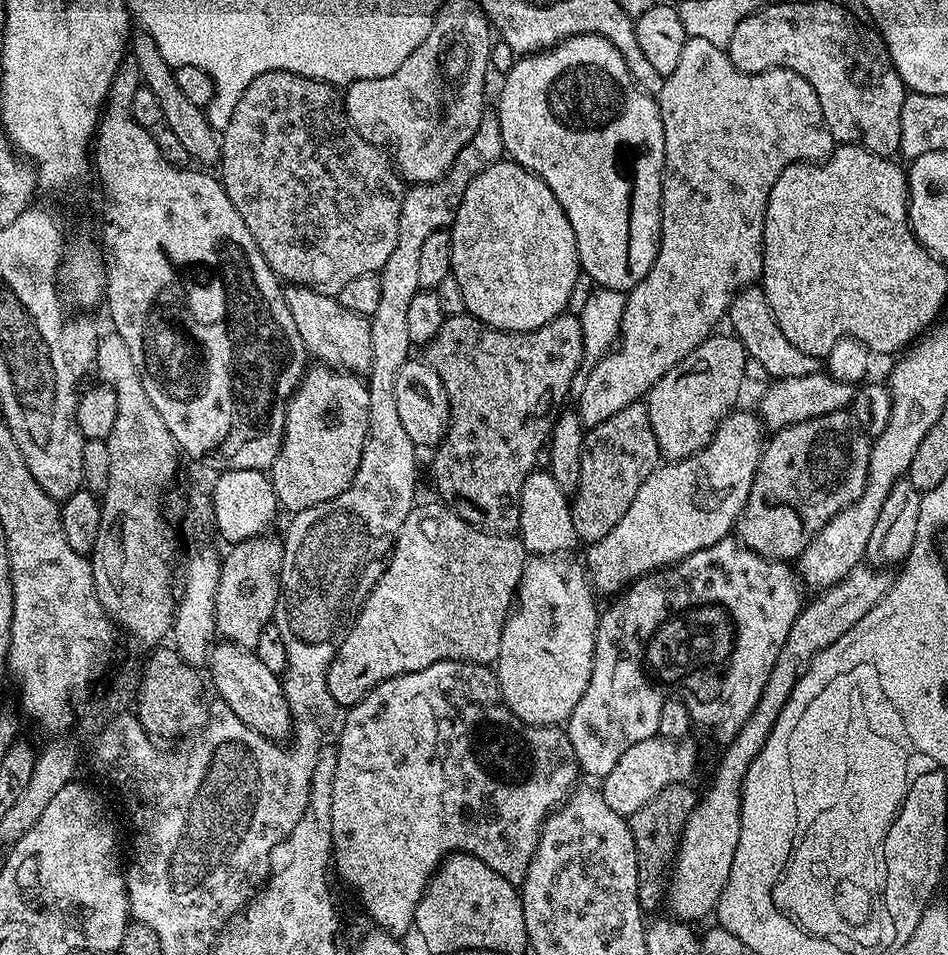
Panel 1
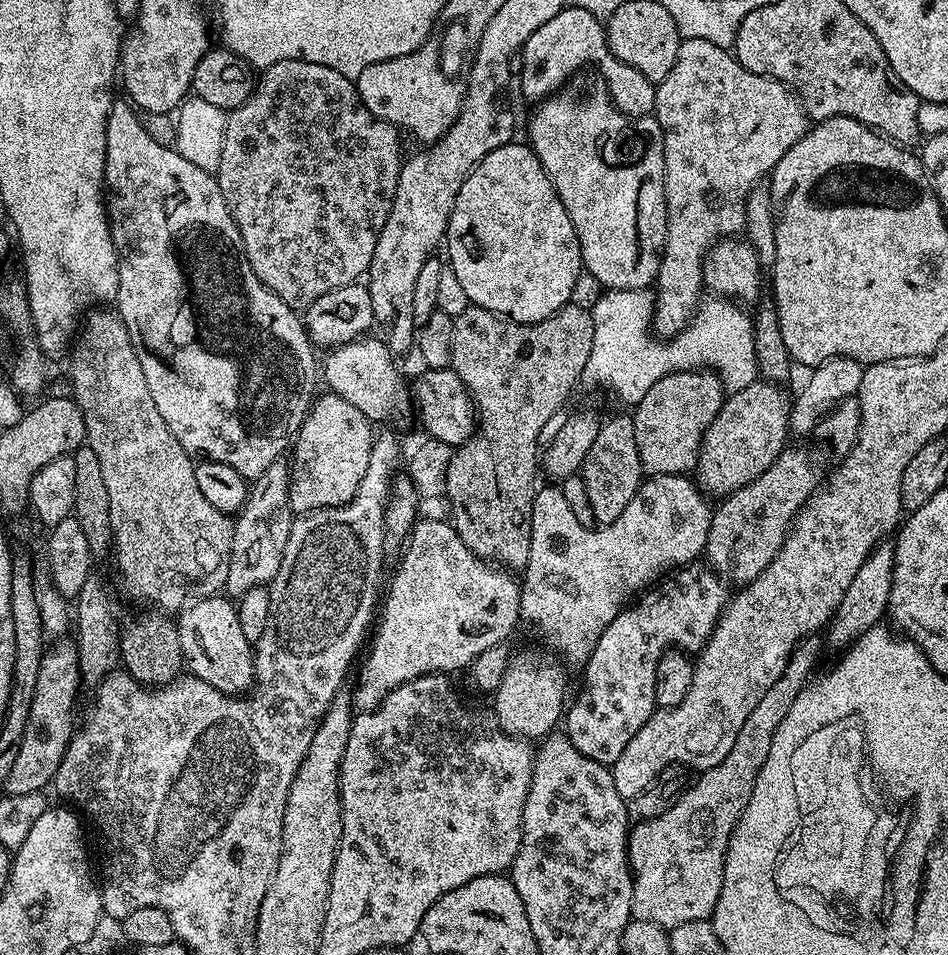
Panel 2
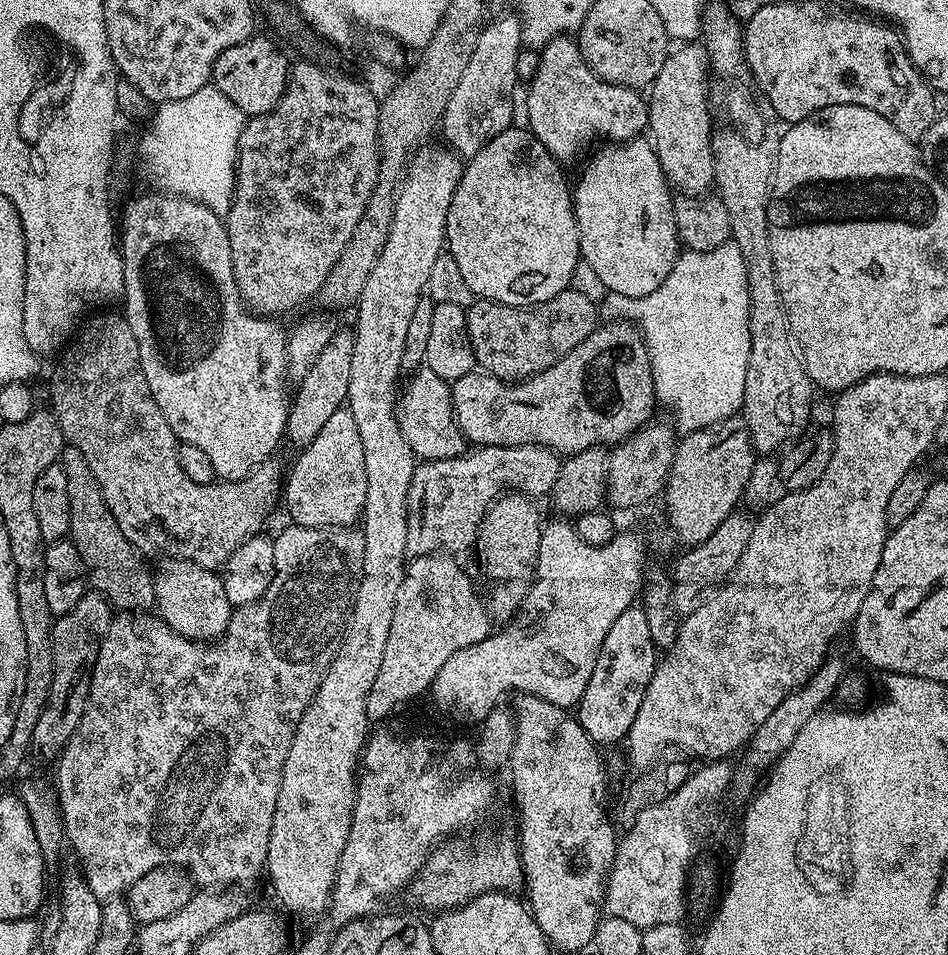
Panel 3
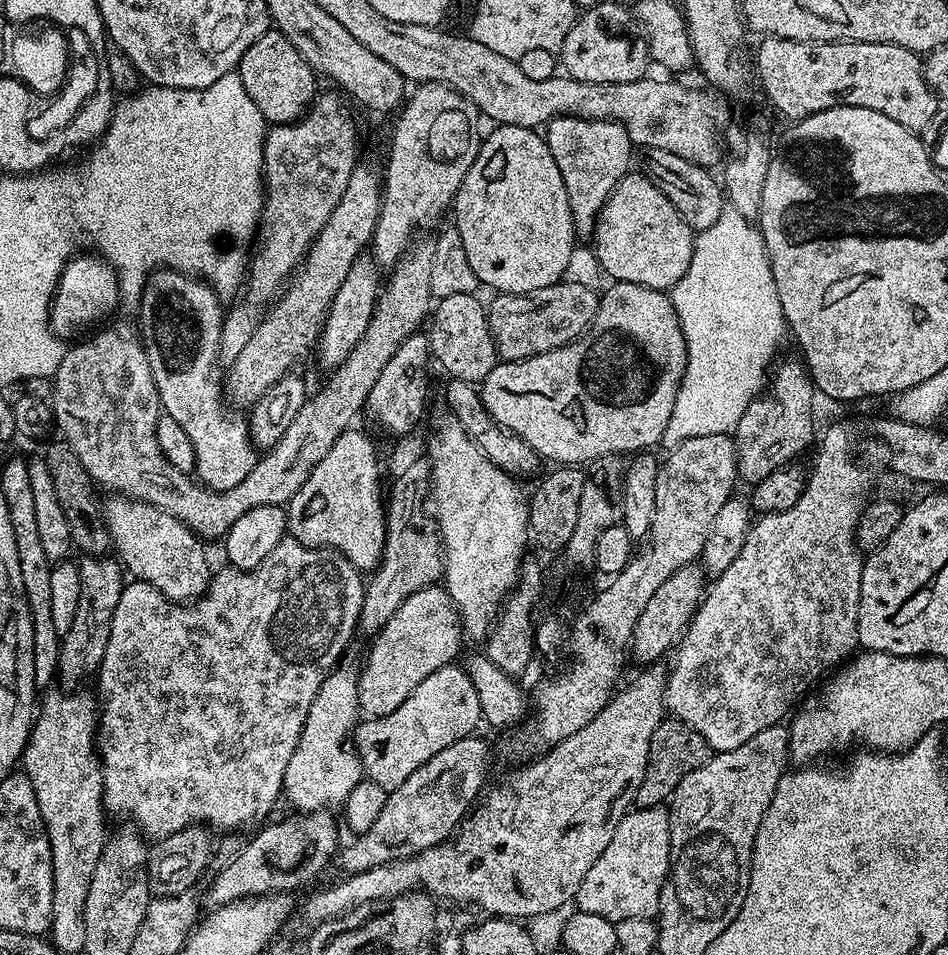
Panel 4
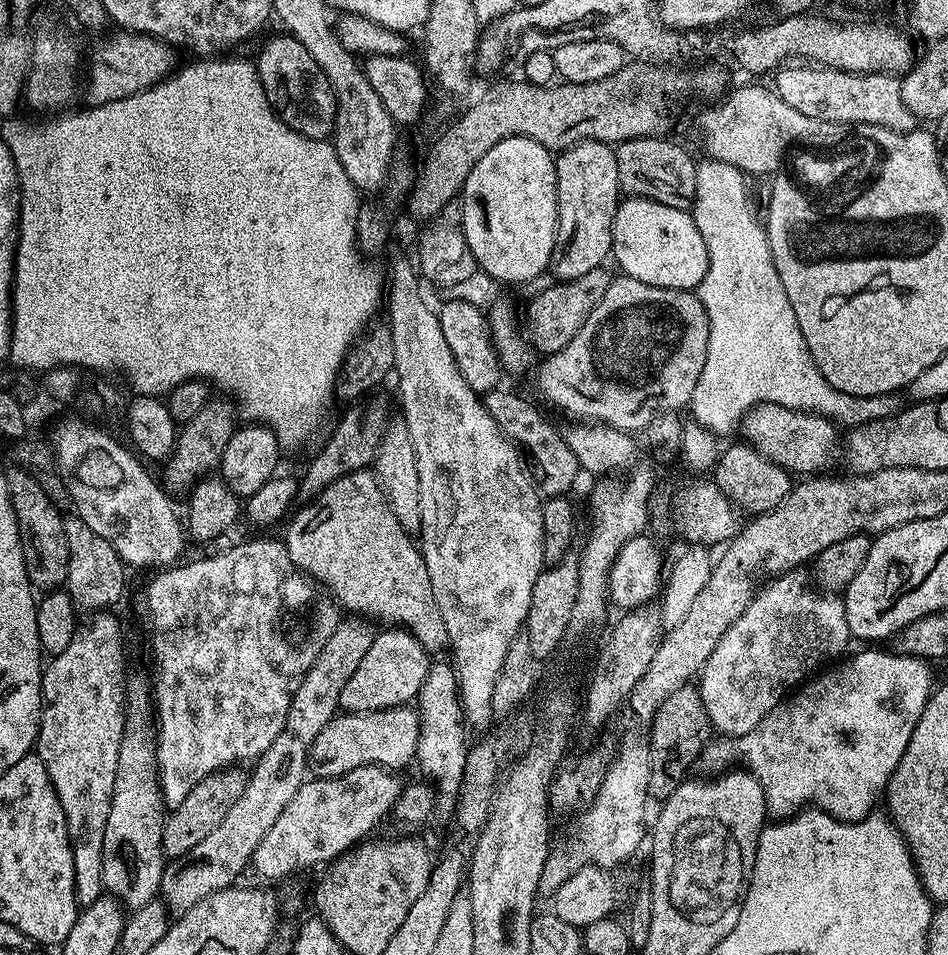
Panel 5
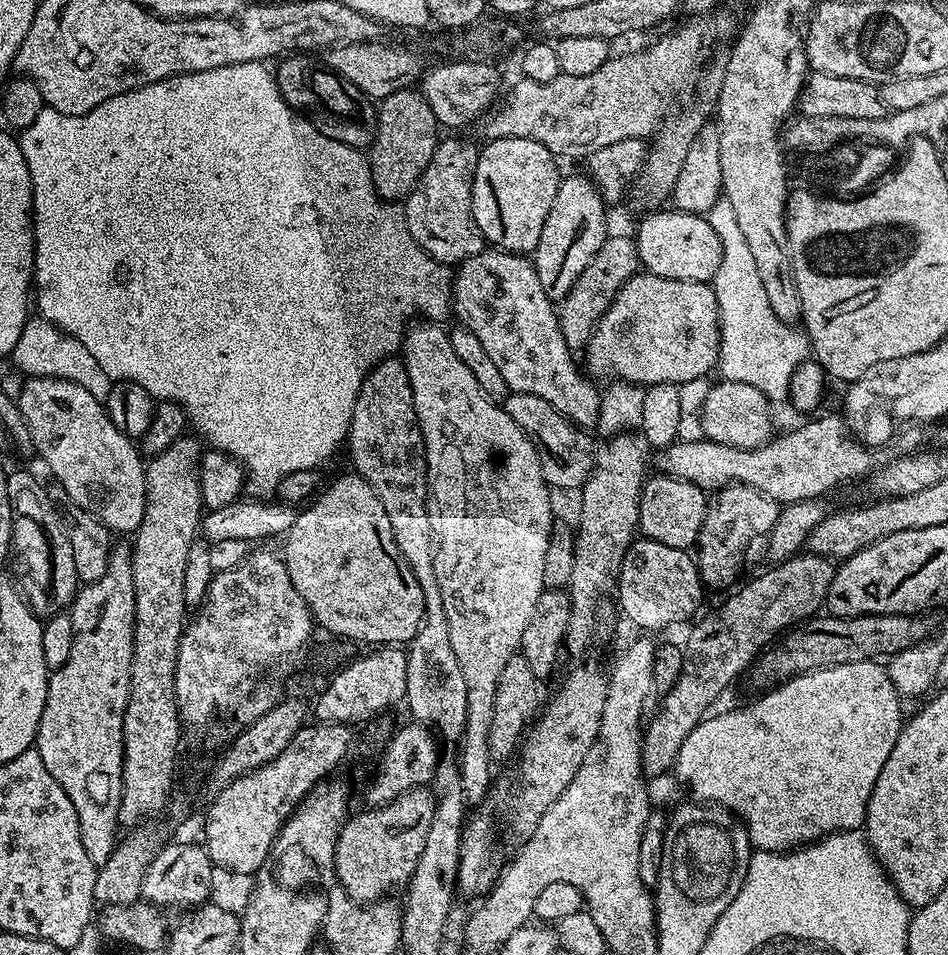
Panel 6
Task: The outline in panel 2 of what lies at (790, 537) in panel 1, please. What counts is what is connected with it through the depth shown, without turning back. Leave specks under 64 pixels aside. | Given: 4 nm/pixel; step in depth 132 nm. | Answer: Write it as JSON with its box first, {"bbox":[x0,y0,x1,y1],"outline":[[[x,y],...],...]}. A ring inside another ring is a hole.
{"bbox":[703,447,821,582],"outline":[[[785,447],[778,454],[774,466],[758,474],[754,482],[719,501],[720,508],[718,504],[712,513],[710,534],[703,550],[703,555],[708,556],[707,567],[713,572],[725,574],[737,564],[744,568],[745,581],[751,582],[766,571],[782,550],[784,539],[792,529],[792,521],[821,483],[811,454],[804,448],[792,447]]]}

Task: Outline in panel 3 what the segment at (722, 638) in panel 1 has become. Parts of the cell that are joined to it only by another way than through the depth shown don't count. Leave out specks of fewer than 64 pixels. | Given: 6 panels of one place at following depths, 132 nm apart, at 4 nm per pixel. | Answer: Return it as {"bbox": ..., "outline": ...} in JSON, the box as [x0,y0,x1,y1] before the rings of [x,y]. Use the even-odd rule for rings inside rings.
{"bbox":[578,606,658,746],"outline":[[[633,606],[618,614],[618,622],[610,626],[610,634],[606,634],[606,642],[602,642],[602,650],[598,650],[594,674],[590,674],[586,694],[582,694],[578,705],[579,722],[597,746],[616,744],[619,740],[621,743],[627,737],[657,663],[658,649],[651,640],[643,607]]]}

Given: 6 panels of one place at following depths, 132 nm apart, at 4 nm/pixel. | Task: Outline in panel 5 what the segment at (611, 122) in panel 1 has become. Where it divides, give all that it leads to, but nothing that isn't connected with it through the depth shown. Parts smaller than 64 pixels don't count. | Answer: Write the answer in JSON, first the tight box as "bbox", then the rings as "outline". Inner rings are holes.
{"bbox":[612,196,708,289],"outline":[[[644,196],[621,199],[616,208],[612,223],[612,255],[620,267],[619,271],[630,278],[638,278],[638,282],[646,282],[659,288],[699,289],[702,278],[708,269],[708,251],[706,242],[702,242],[702,234],[694,222],[691,211],[666,206],[662,202],[648,200]]]}

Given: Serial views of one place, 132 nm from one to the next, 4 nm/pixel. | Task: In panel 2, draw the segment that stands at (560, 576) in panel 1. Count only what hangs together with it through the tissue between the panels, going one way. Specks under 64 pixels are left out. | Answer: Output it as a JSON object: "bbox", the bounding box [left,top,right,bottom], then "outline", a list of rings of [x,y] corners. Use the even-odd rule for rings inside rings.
{"bbox":[494,652,566,742],"outline":[[[532,652],[511,657],[502,682],[494,693],[494,699],[496,699],[494,711],[506,734],[536,742],[547,737],[556,728],[554,726],[559,720],[561,723],[566,712],[563,672],[565,669],[555,659],[553,660],[547,660],[544,656],[535,656]]]}

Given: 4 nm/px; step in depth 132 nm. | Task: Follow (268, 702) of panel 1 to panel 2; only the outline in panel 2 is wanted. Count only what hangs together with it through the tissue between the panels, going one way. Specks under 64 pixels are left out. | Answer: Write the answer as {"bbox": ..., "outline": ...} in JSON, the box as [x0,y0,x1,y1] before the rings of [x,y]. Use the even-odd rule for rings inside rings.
{"bbox":[176,594,256,696],"outline":[[[217,594],[205,600],[193,600],[176,620],[187,671],[227,696],[247,693],[256,674],[254,648],[242,635],[242,622],[238,622],[236,609],[237,605],[227,595]]]}

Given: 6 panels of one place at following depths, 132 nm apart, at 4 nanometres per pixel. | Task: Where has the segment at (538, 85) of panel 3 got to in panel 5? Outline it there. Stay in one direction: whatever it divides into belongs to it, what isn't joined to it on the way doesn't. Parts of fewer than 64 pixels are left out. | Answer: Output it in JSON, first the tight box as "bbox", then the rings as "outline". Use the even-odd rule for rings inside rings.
{"bbox":[550,140,622,281],"outline":[[[583,140],[555,157],[558,222],[550,272],[557,281],[582,278],[612,255],[612,223],[622,193],[616,149],[601,140]]]}

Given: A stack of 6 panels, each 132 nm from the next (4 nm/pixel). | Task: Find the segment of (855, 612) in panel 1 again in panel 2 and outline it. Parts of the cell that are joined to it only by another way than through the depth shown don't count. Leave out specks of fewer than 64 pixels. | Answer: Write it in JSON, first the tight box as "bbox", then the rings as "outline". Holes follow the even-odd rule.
{"bbox":[627,634,822,930],"outline":[[[816,634],[800,641],[792,651],[791,658],[788,659],[782,678],[778,678],[778,682],[774,682],[774,686],[766,690],[765,696],[758,701],[758,706],[754,706],[754,710],[746,718],[746,726],[738,730],[738,738],[734,738],[734,746],[730,746],[730,754],[726,754],[726,758],[722,758],[718,766],[703,769],[697,775],[700,777],[697,780],[695,777],[662,815],[639,821],[631,829],[627,848],[633,880],[632,915],[635,919],[654,922],[671,930],[682,926],[682,922],[698,922],[711,917],[714,906],[718,902],[718,894],[722,894],[722,878],[732,831],[738,818],[742,818],[742,810],[746,810],[746,802],[750,802],[750,794],[754,790],[758,770],[770,754],[774,733],[778,730],[778,726],[782,726],[782,718],[790,714],[790,706],[794,706],[794,698],[798,698],[801,690],[807,688],[810,683],[810,677],[813,675],[812,667],[816,664],[820,644],[822,648],[821,637]]]}

